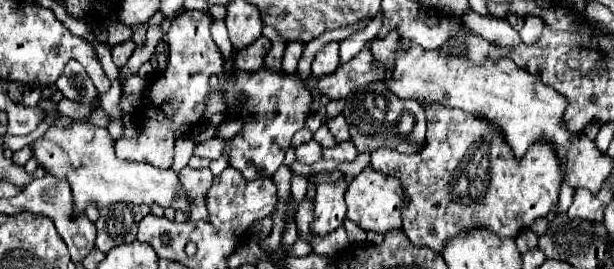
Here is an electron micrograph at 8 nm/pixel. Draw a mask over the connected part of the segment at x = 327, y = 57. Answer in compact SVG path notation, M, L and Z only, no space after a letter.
M330 42L326 44L316 56L314 56L314 62L312 62L312 74L318 78L318 76L328 76L332 74L338 64L340 64L340 56L338 56L338 42Z

